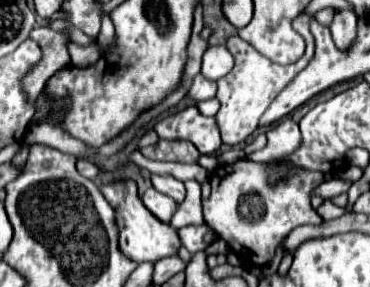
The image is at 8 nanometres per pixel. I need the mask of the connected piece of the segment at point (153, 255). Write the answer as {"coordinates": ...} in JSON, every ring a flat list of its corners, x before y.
{"coordinates":[[132,180,126,182,114,182,100,186,104,198,114,206,116,210,116,222,120,228,120,250,124,256,128,256,134,262,158,262,170,254,178,254,180,250,180,238,178,232,170,226,160,222,152,212,148,212,138,198,136,184]]}

